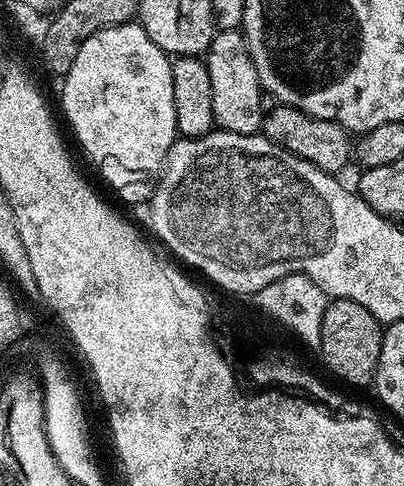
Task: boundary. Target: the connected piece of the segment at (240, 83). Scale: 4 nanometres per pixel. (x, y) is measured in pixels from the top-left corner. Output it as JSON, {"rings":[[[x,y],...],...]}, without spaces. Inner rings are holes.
{"rings":[[[218,29],[203,58],[211,76],[211,104],[214,123],[222,130],[236,134],[256,134],[263,126],[261,81],[255,72],[255,64],[249,55],[245,35],[240,29]]]}

